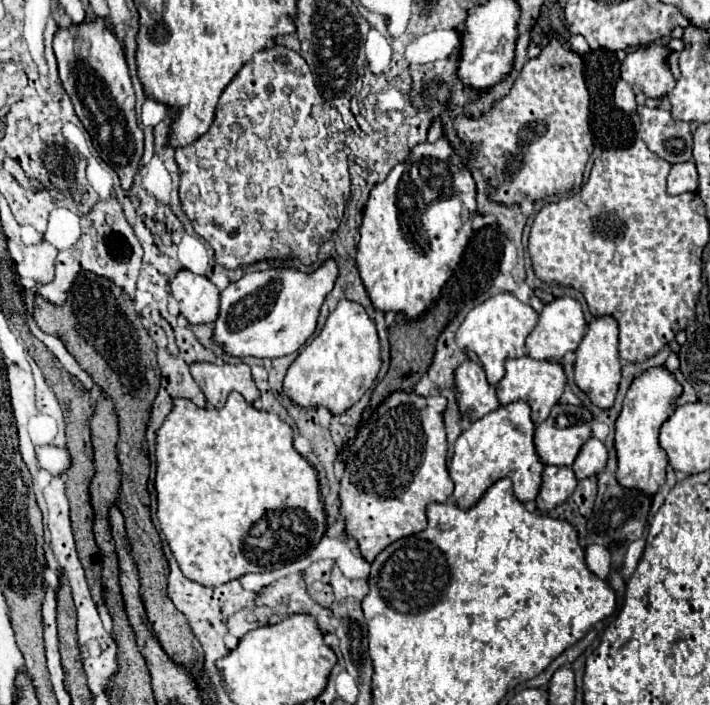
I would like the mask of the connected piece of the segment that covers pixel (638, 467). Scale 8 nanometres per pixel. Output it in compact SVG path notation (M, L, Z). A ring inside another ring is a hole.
M650 368L632 382L624 398L622 412L616 420L616 438L614 438L616 456L618 456L616 480L620 486L638 490L644 496L654 496L660 490L660 486L666 482L668 458L658 444L658 432L660 426L676 410L676 400L680 394L682 394L682 386L666 368Z

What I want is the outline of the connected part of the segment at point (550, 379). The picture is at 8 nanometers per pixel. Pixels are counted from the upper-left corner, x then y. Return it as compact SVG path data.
M522 356L522 358L506 360L504 368L506 368L506 374L496 386L496 396L498 396L500 404L524 400L532 408L532 422L536 426L542 424L548 418L550 408L560 400L560 396L564 392L566 374L564 374L562 364L552 364L552 362L546 362L546 360L534 360L530 356Z

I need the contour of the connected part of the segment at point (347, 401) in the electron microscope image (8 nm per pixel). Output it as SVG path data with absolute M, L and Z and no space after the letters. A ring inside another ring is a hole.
M340 300L322 332L298 354L284 376L284 394L300 408L328 408L342 414L352 408L376 380L380 370L380 342L374 322L352 300Z

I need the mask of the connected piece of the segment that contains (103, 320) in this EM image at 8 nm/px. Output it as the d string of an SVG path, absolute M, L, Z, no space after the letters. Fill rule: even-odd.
M92 272L78 274L62 306L50 304L46 298L36 294L32 316L40 330L60 336L68 352L80 362L80 366L92 376L92 380L114 400L116 414L120 420L120 438L116 452L122 470L118 508L124 514L126 536L132 548L132 558L136 560L138 566L140 596L148 614L148 622L156 632L162 648L168 652L168 656L172 656L174 662L190 666L192 670L200 670L196 674L196 680L200 680L202 662L204 662L200 644L196 644L196 638L192 636L186 616L180 610L176 610L176 606L166 594L168 564L164 560L160 548L160 536L150 520L150 508L148 508L150 494L146 482L148 482L150 460L148 460L144 432L146 432L146 422L152 402L160 386L156 346L148 336L146 328L142 326L142 320L134 310L130 296L112 280L96 276Z

